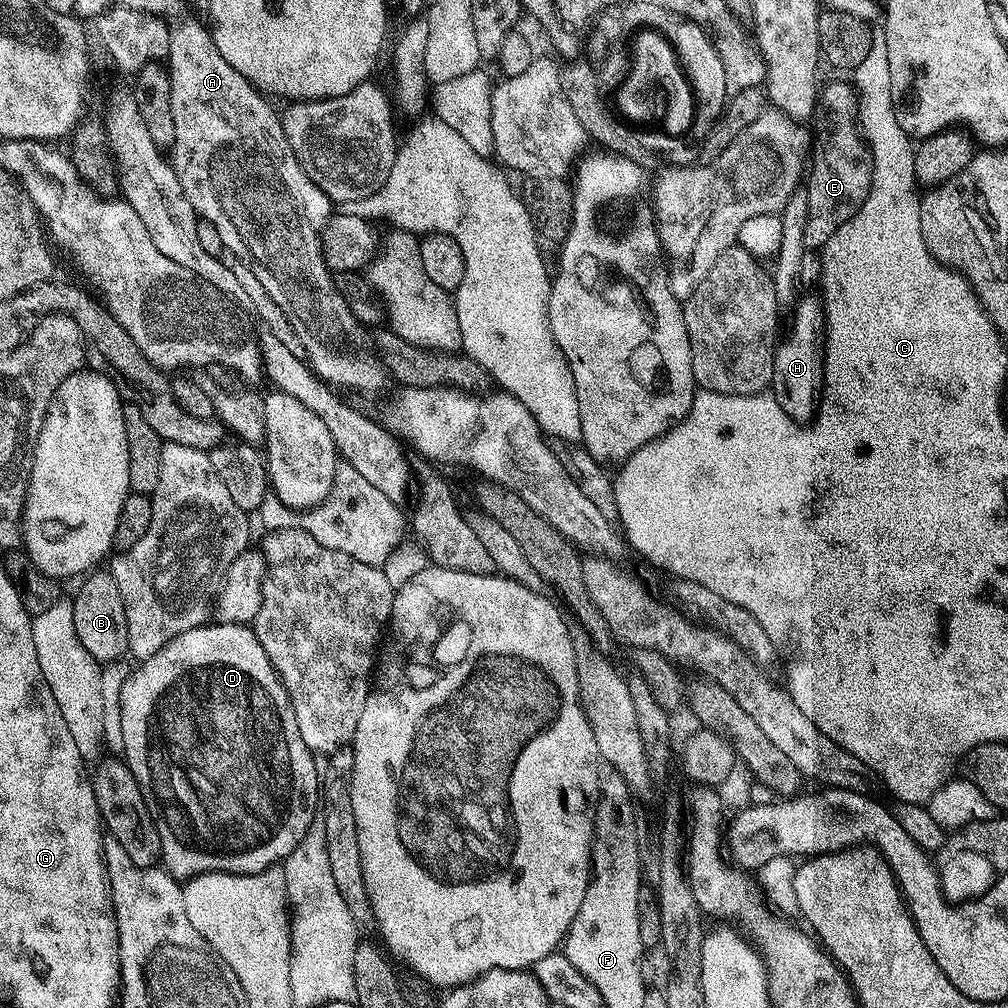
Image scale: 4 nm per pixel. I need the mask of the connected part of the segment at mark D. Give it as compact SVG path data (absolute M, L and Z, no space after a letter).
M209 622L202 628L194 630L186 630L182 634L178 634L166 646L162 646L162 650L158 650L158 654L154 654L150 658L139 661L129 671L128 676L124 680L124 685L120 691L120 713L122 714L122 746L124 751L122 759L127 764L128 769L134 774L134 778L138 778L138 786L142 790L142 794L146 798L146 806L156 818L156 829L158 830L158 838L160 839L160 855L162 857L162 867L170 876L175 876L177 881L184 882L193 876L200 876L204 872L238 872L240 874L254 874L261 872L267 868L279 865L287 860L290 853L298 846L298 842L302 842L302 838L310 830L312 821L317 819L318 805L322 800L322 772L318 767L316 769L317 757L308 749L306 742L302 742L302 734L298 734L298 722L294 718L294 710L292 703L288 697L286 686L280 680L280 675L274 670L274 666L270 662L270 658L266 654L266 650L262 650L262 646L258 642L255 631L251 627L242 624L225 624L223 622Z

